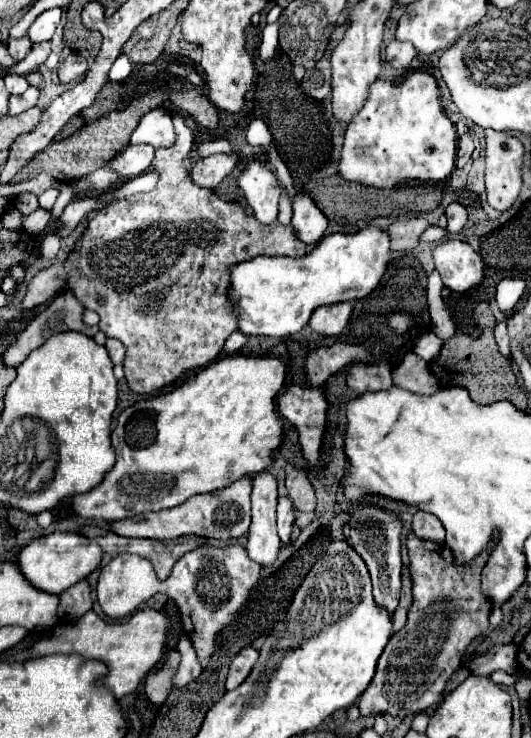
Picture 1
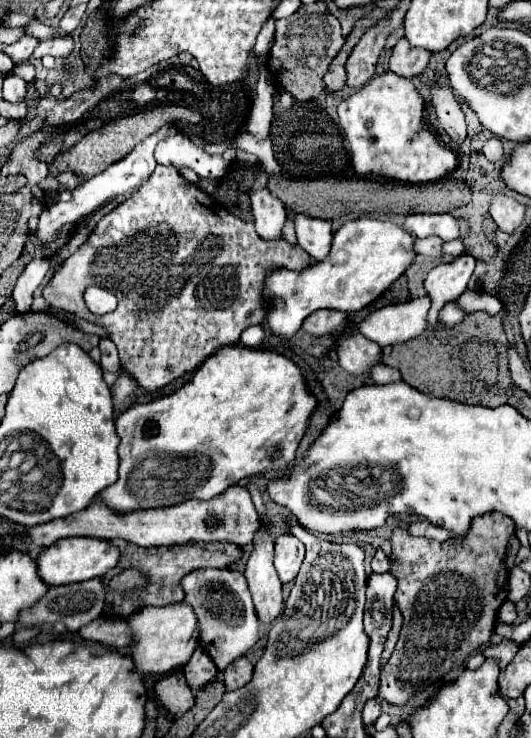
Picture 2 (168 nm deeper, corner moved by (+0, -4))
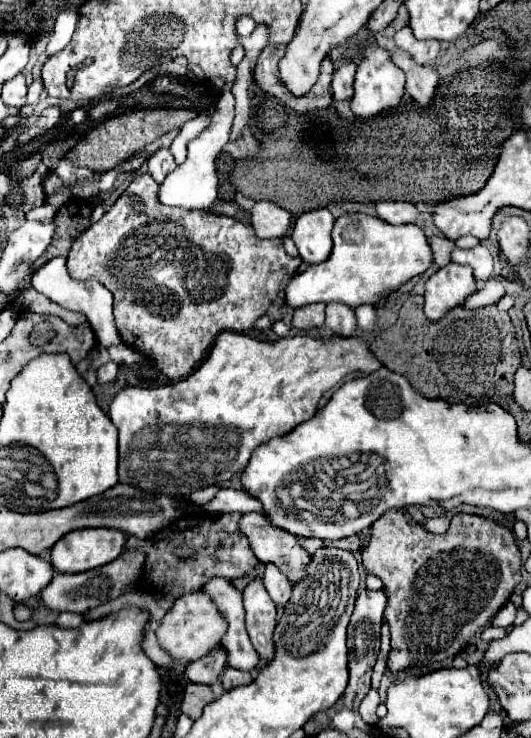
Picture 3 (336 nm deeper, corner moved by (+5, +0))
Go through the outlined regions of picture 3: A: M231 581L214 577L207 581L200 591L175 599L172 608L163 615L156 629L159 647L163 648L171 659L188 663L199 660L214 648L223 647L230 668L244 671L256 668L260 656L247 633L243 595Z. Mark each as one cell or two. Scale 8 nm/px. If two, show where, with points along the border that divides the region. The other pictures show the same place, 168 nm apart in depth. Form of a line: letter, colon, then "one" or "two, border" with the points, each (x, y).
A: two, border (200, 592), (204, 593), (211, 600), (225, 621), (226, 629), (220, 638), (220, 646)

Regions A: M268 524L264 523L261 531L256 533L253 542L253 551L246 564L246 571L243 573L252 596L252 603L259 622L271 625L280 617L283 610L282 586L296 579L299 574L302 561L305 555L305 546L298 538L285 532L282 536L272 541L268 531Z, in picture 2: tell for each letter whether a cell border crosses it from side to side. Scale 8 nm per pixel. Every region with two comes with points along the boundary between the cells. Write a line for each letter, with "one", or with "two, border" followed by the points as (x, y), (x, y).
A: two, border (274, 543), (272, 565), (278, 579), (283, 584)

